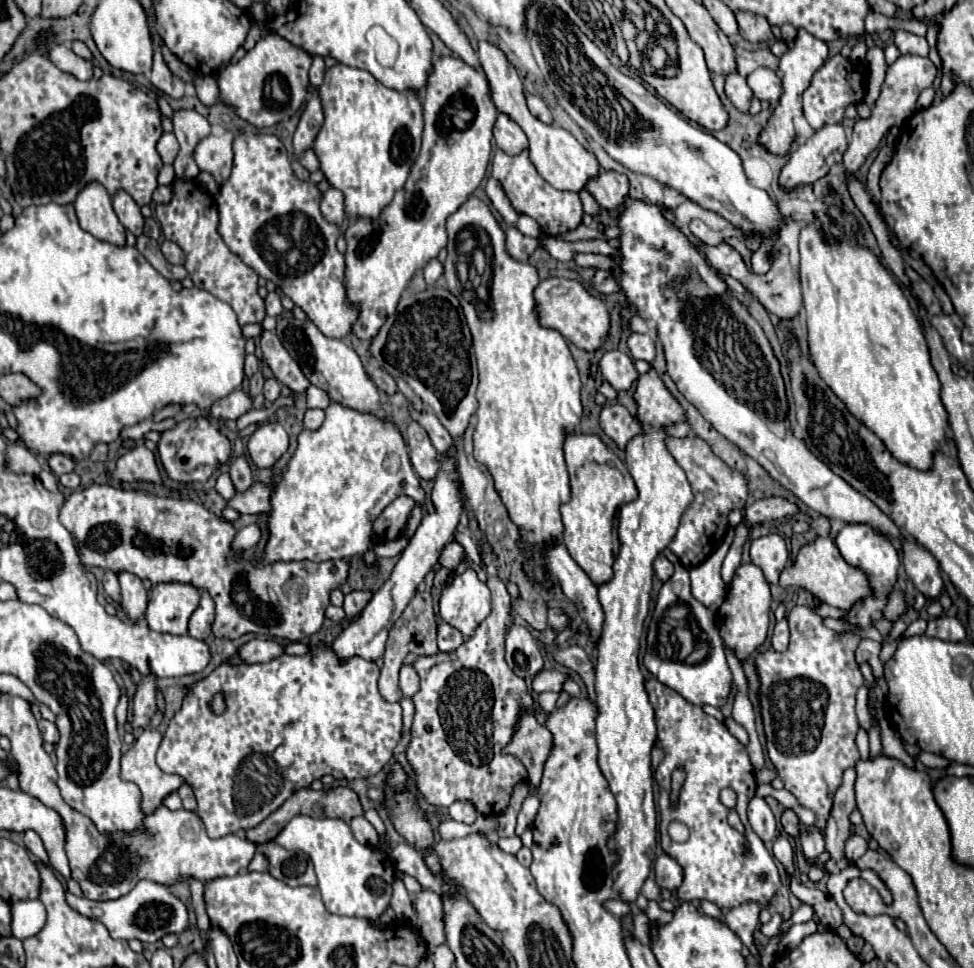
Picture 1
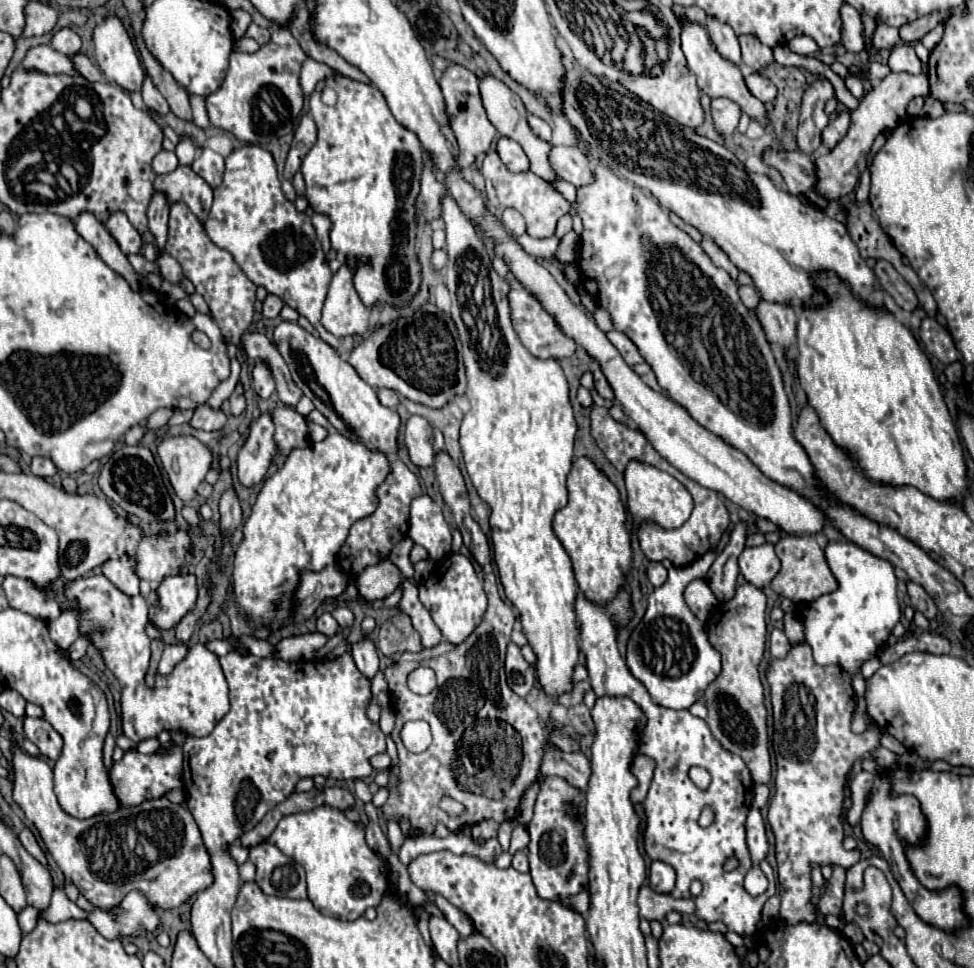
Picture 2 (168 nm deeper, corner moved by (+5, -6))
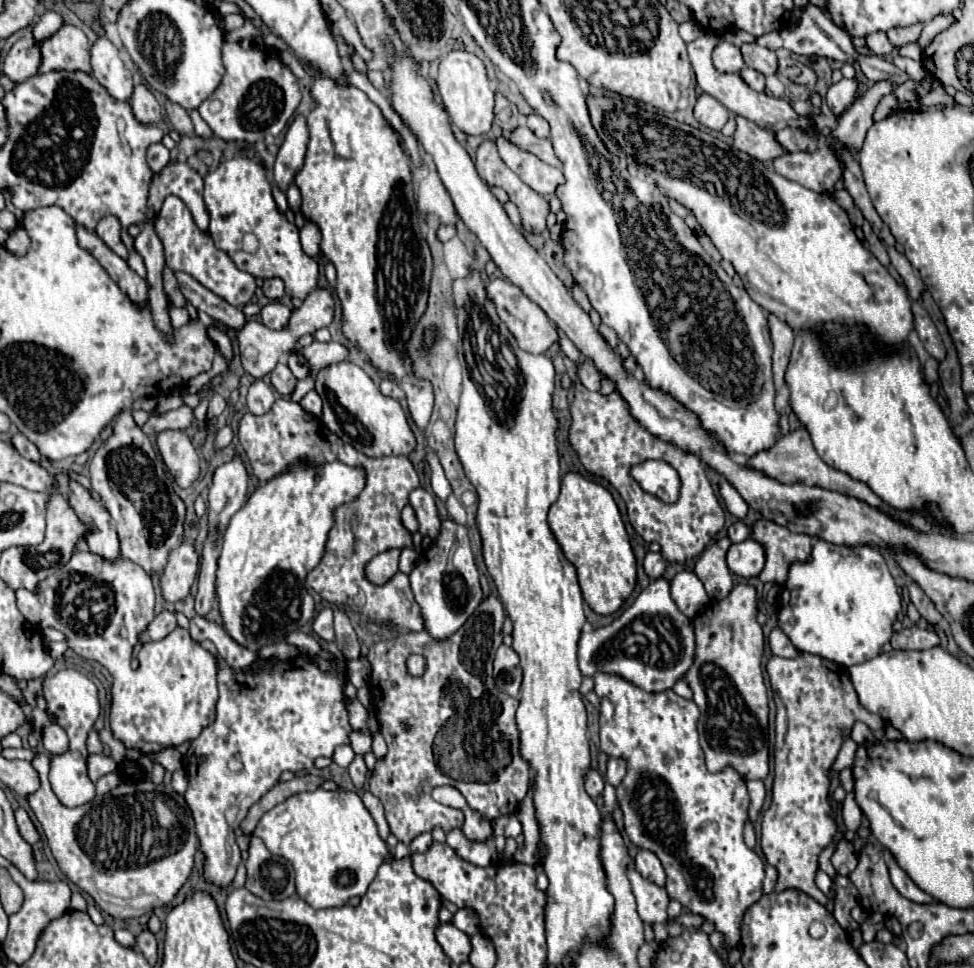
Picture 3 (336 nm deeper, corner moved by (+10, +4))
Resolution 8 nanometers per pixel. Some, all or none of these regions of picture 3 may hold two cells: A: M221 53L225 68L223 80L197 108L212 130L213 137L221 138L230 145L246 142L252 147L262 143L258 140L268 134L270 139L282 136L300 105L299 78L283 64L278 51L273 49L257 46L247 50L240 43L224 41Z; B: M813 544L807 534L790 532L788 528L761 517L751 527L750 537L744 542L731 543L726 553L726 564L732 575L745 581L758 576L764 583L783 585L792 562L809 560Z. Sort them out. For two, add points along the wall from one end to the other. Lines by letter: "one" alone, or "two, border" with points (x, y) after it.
A: one
B: two, border (750, 537), (760, 544), (764, 553), (763, 568), (758, 576)

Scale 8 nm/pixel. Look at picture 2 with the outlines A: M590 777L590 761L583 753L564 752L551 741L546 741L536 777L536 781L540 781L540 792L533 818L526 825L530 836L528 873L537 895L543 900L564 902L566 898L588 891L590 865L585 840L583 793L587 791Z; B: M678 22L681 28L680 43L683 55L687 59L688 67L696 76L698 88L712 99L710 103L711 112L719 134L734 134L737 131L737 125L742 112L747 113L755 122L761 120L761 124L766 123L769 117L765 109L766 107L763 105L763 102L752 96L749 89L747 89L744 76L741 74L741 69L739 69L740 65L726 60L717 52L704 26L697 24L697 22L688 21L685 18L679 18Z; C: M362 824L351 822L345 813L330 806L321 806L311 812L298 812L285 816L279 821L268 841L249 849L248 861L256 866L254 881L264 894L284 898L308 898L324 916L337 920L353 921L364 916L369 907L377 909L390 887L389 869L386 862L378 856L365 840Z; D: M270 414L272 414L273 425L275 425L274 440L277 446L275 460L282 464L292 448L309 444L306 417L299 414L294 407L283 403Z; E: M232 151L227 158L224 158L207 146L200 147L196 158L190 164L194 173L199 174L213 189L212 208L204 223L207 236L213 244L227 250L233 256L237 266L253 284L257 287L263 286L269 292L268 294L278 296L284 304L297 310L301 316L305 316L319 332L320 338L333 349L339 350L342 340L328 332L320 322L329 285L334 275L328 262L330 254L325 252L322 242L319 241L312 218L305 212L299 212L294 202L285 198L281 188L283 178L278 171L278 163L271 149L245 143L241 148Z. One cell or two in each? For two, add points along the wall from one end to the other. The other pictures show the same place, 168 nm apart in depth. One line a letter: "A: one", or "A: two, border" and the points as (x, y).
A: two, border (540, 781), (547, 775), (564, 777), (582, 794)
B: two, border (711, 98), (727, 97), (742, 111)
C: two, border (267, 841), (278, 847), (302, 866), (305, 872), (308, 897)
D: one
E: two, border (224, 158), (222, 180), (213, 189)

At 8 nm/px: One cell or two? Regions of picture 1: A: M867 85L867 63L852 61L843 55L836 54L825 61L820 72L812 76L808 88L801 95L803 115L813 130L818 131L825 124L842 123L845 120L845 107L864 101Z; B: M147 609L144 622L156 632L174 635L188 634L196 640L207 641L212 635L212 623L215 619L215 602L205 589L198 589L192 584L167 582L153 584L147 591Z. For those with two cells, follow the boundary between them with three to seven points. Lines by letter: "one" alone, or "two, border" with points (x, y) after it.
A: one
B: two, border (200, 590), (199, 601), (188, 617), (187, 632)

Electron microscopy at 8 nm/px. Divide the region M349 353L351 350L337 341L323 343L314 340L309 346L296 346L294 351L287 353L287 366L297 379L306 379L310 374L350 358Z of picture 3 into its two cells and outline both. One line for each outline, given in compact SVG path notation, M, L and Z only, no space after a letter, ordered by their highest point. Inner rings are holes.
M314 340L309 346L303 348L296 346L293 352L304 356L310 366L311 374L317 374L317 372L331 364L350 358L348 354L351 353L351 350L337 341L332 340L328 343L323 343Z
M291 351L286 354L286 357L288 368L297 379L306 379L311 374L310 366L304 356Z

